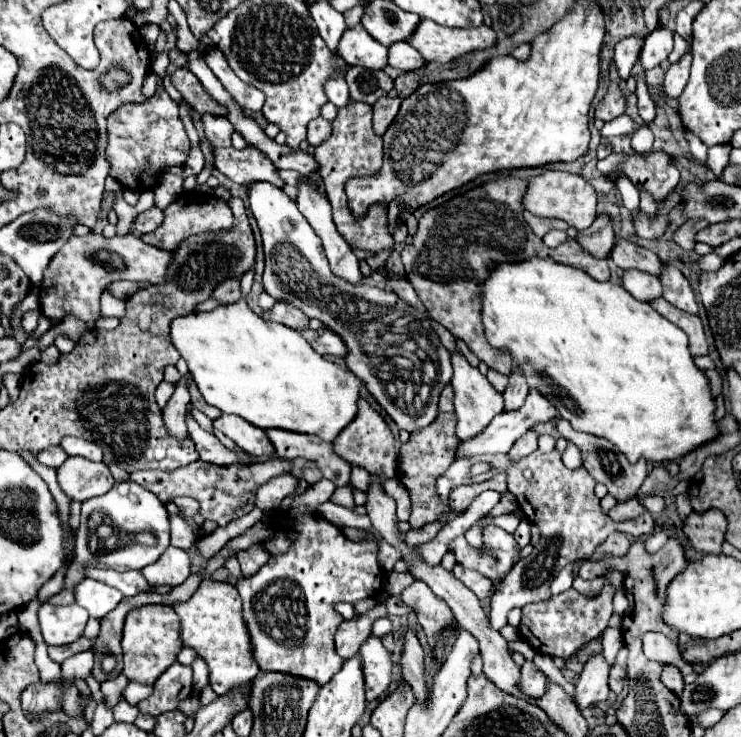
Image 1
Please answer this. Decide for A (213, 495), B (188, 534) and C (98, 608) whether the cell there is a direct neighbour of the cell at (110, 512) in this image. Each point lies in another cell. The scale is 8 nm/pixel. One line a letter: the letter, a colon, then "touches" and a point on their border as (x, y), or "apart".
A: touches (147, 489)
B: touches (169, 530)
C: touches (79, 582)

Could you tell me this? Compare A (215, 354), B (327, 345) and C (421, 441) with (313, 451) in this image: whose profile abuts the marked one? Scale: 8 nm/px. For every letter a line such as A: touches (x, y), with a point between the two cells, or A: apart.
A: touches (301, 433)
B: apart
C: apart

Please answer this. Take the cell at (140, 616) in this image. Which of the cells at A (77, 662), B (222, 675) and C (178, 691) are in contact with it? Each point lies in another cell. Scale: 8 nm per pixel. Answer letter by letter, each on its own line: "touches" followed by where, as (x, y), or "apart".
A: apart
B: touches (179, 625)
C: touches (162, 672)

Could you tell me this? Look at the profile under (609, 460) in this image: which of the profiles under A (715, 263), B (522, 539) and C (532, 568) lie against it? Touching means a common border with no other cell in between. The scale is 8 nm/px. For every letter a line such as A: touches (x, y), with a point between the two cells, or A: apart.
A: apart
B: apart
C: touches (589, 473)

